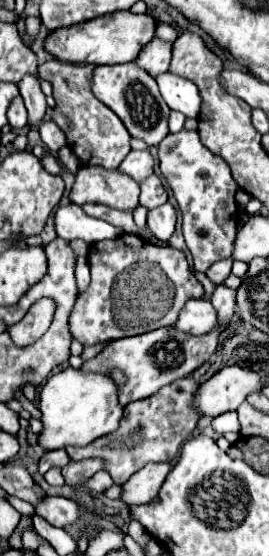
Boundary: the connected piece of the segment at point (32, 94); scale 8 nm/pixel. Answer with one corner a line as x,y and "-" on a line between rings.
28,74
18,82
20,96
24,98
26,110
28,110
28,124
40,124
46,116
46,98
40,88
40,76

